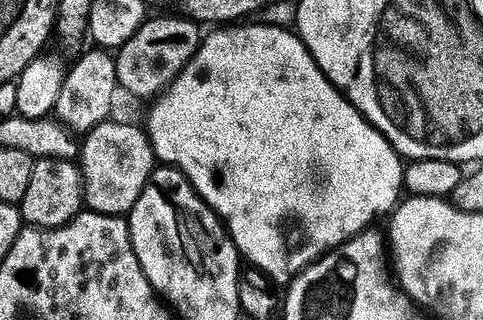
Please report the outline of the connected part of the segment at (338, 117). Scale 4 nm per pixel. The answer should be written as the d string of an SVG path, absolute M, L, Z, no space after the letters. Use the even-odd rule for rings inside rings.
M229 27L226 31L215 32L214 35L206 34L201 48L197 50L197 56L150 106L154 107L149 111L149 127L147 126L154 156L162 164L174 166L187 177L200 199L220 217L242 256L248 262L250 259L262 276L268 277L274 284L282 285L292 283L322 255L329 254L349 239L360 235L372 224L369 223L372 219L384 220L402 198L406 169L406 164L396 149L354 109L353 104L322 73L311 52L305 48L305 42L301 40L300 35L289 31L284 31L281 27L245 27L242 31L237 27Z

